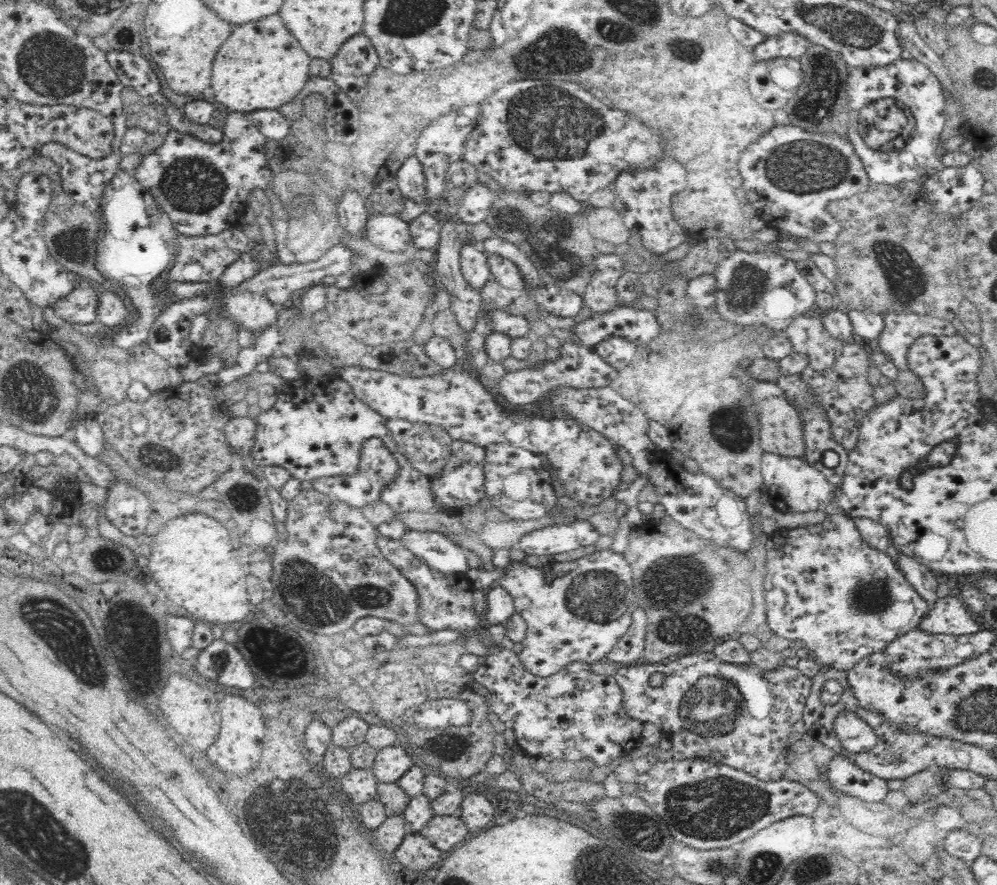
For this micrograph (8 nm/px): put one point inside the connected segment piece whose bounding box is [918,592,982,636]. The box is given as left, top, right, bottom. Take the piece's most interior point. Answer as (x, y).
(949, 615)

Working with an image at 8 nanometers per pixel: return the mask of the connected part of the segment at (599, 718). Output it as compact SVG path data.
M501 649L499 652L491 652L488 656L481 659L481 663L478 668L474 671L473 674L468 676L468 678L472 678L473 680L480 683L482 686L488 688L489 690L489 704L492 704L491 709L493 710L493 717L499 722L499 725L503 728L508 728L513 730L515 734L515 743L518 745L520 749L522 749L527 755L533 757L539 757L540 759L547 760L548 762L556 759L565 758L566 760L577 761L584 759L584 766L590 770L592 766L590 764L586 764L586 758L594 761L594 766L596 766L597 772L599 774L610 769L614 764L616 764L619 760L623 759L626 754L631 754L632 752L640 750L640 738L642 738L642 729L643 722L638 719L633 719L628 716L622 717L622 713L620 713L620 708L622 705L622 689L619 687L617 680L615 679L615 675L612 671L606 670L595 670L588 663L576 662L571 663L569 666L566 666L563 670L560 670L557 674L554 674L554 682L558 684L558 690L562 690L560 694L562 696L578 696L578 698L546 698L546 686L548 686L548 678L552 678L552 675L547 677L536 677L530 673L528 673L524 666L521 664L519 659L519 655L517 653L517 649Z

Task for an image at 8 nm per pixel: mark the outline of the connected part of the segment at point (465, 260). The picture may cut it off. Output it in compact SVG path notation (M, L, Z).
M464 242L460 249L460 266L466 282L478 292L492 276L486 260L486 252L468 242Z

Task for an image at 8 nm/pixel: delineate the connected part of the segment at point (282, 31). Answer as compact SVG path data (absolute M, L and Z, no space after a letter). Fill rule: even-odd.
M278 14L260 18L258 22L236 26L232 36L220 46L214 68L212 88L214 98L234 112L280 108L290 102L310 79L311 56L294 42L290 30Z

